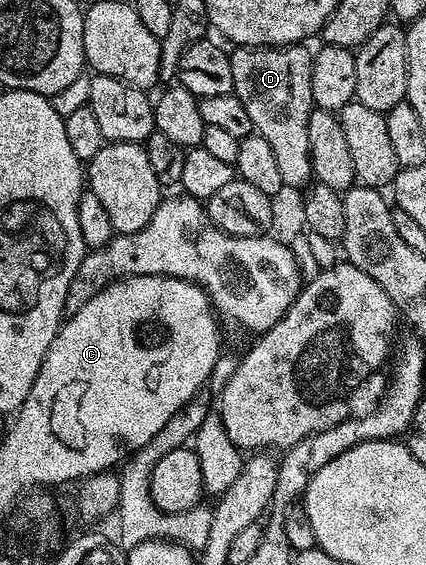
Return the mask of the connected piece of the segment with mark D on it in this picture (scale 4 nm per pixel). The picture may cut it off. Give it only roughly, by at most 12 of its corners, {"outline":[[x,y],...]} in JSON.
{"outline":[[239,46],[234,96],[288,189],[312,183],[312,49]]}

